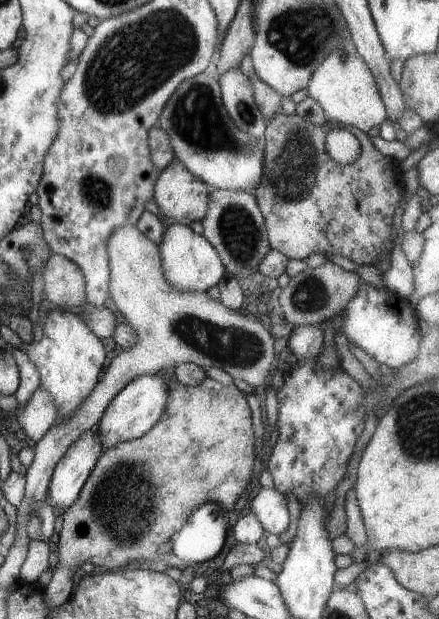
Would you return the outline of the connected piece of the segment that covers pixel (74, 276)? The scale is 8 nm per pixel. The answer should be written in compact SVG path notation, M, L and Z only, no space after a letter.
M53 253L42 270L43 298L71 311L86 304L83 274L71 260Z

